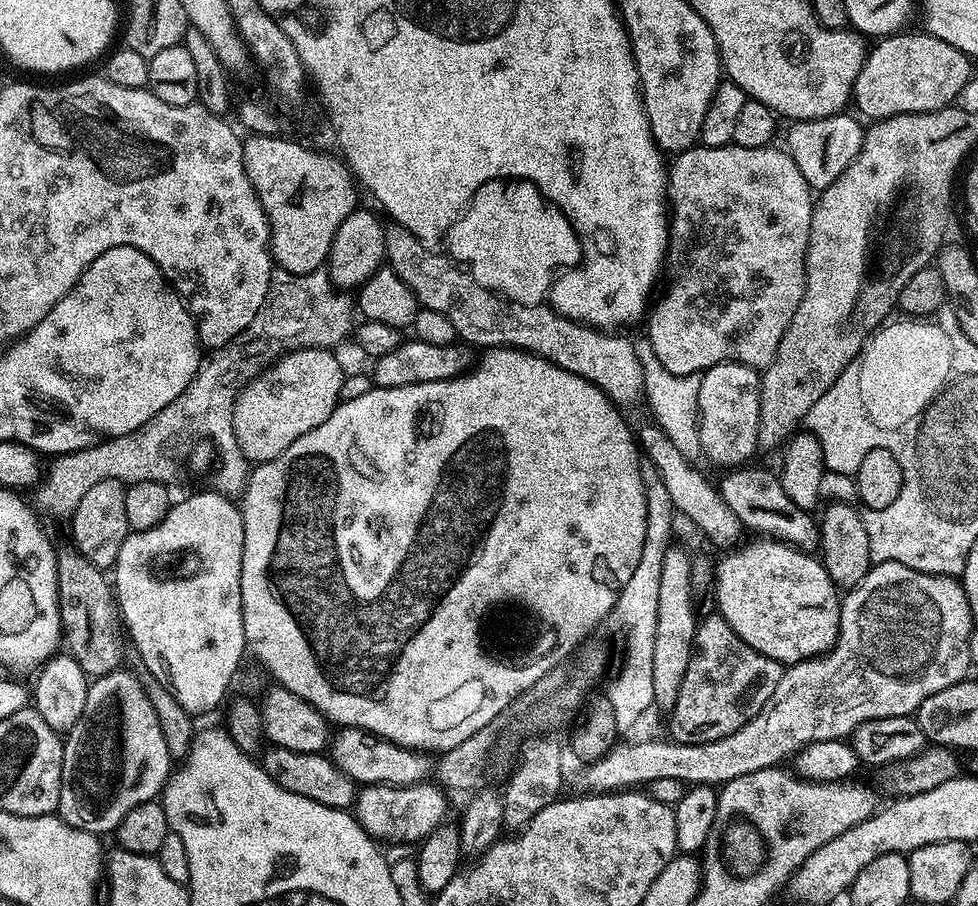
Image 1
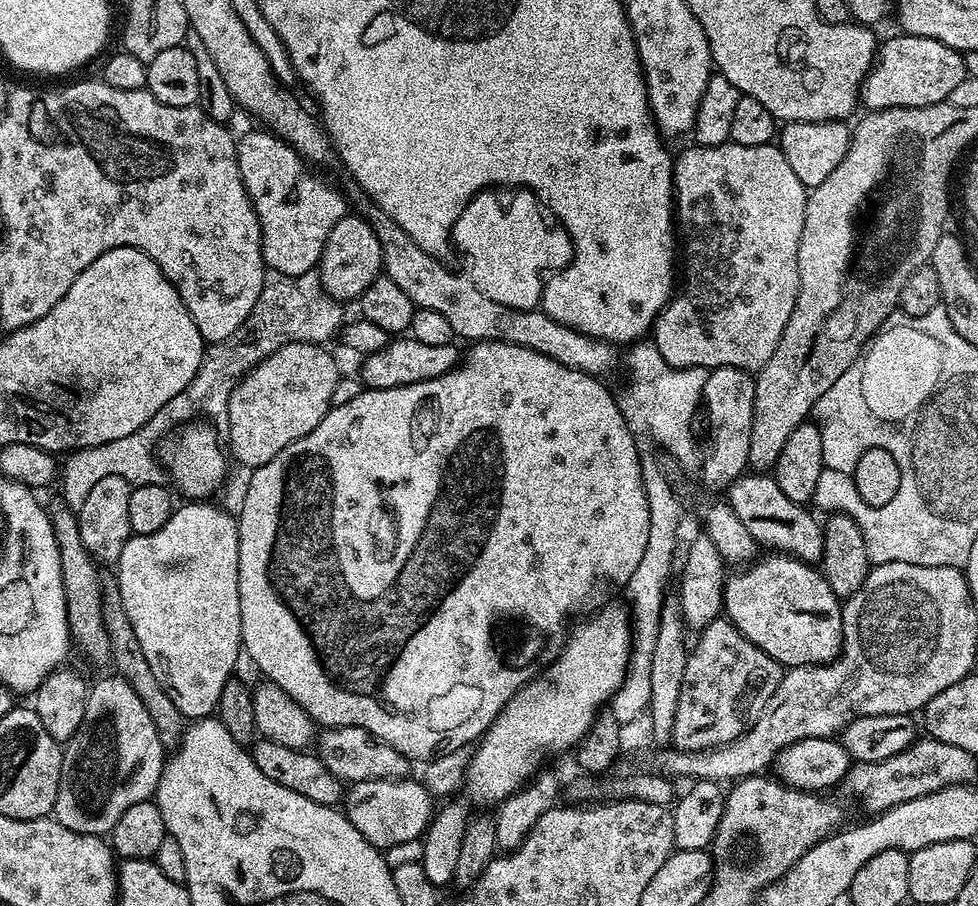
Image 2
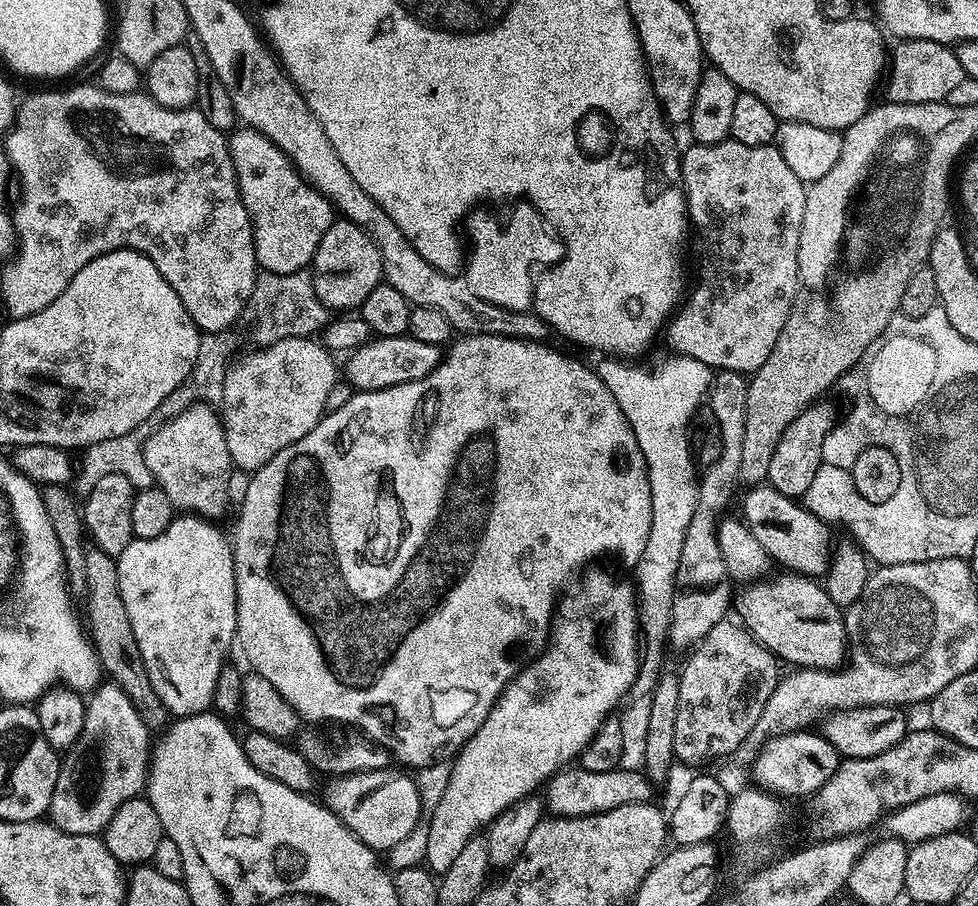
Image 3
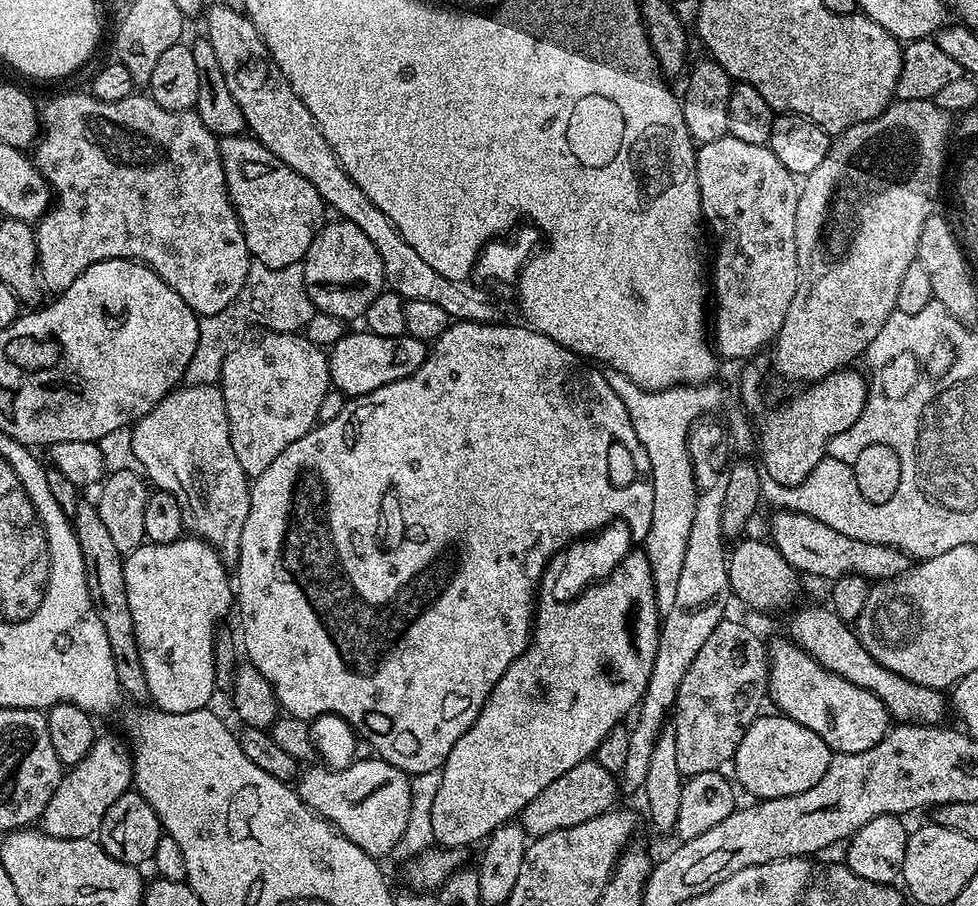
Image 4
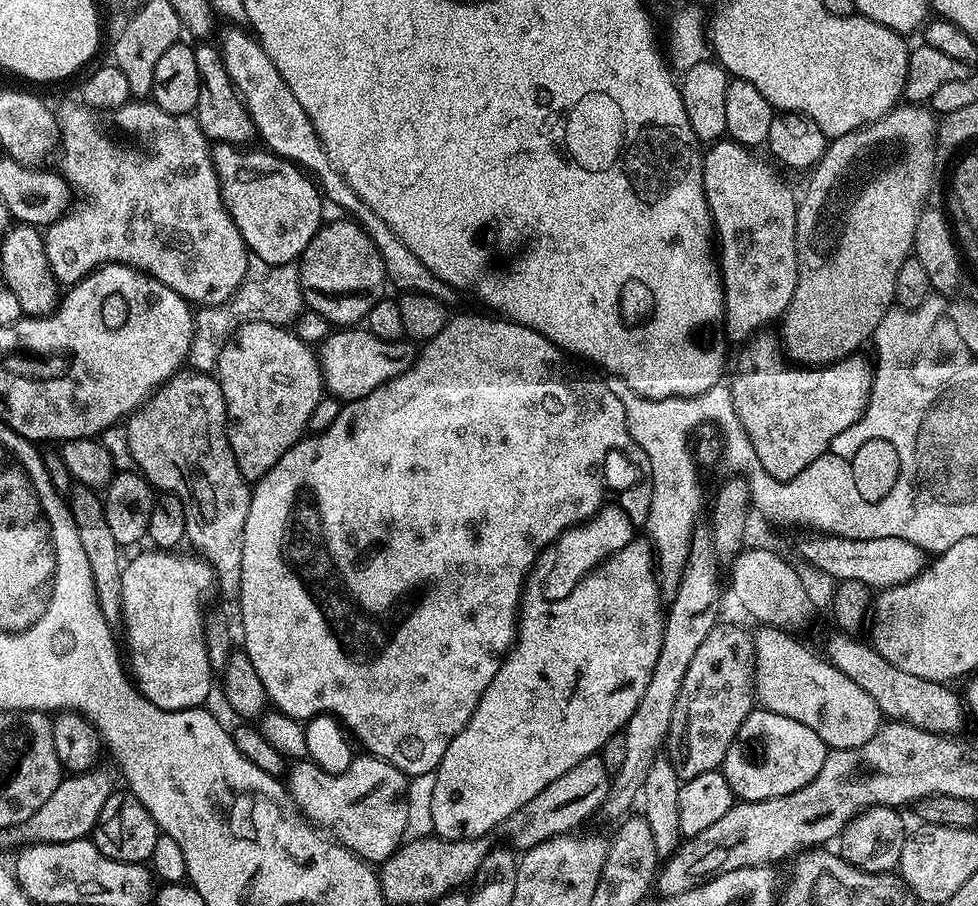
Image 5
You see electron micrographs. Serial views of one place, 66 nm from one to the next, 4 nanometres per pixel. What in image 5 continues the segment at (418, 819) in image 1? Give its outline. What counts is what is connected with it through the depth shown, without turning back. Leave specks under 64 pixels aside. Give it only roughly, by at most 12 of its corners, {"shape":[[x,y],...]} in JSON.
{"shape":[[309,758],[286,787],[309,824],[379,866],[405,839],[409,777]]}

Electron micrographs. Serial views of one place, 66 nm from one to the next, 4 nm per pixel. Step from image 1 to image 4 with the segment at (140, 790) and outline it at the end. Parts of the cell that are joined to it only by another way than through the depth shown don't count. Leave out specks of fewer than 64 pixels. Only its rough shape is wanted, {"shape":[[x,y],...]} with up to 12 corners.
{"shape":[[97,735],[61,775],[43,835],[87,840],[133,787],[125,741]]}

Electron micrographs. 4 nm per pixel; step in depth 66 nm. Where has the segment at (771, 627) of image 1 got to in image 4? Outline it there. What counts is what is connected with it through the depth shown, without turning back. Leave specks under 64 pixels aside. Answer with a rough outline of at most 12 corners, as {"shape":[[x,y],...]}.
{"shape":[[831,607],[800,609],[787,635],[874,694],[902,724],[945,723],[939,688],[883,668]]}

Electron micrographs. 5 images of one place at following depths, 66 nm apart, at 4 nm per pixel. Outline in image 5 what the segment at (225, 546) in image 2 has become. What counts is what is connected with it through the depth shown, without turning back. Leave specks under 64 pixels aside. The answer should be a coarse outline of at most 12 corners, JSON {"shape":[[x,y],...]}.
{"shape":[[195,555],[123,565],[120,614],[136,687],[198,708],[214,679]]}

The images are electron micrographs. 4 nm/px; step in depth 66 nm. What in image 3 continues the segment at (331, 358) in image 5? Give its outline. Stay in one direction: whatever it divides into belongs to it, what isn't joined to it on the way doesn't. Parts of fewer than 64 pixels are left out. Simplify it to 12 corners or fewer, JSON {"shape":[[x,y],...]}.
{"shape":[[369,338],[347,357],[347,383],[373,392],[426,378],[438,344]]}

